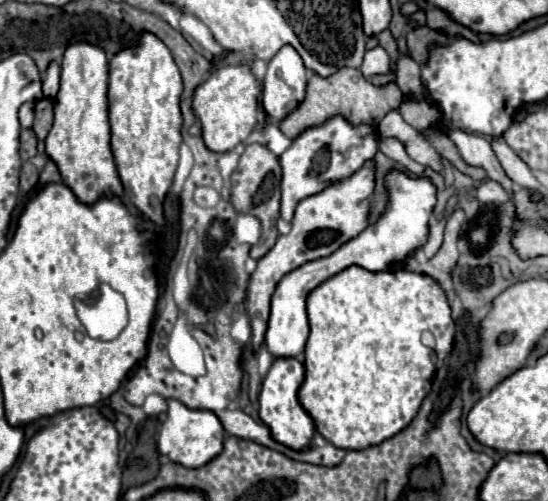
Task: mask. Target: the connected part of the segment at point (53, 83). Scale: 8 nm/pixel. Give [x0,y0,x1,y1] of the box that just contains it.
[42,61,60,98]

